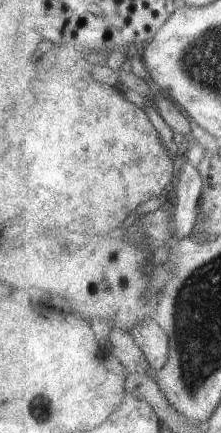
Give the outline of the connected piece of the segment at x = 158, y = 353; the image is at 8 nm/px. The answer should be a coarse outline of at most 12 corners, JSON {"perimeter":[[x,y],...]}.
{"perimeter":[[151,316],[129,328],[151,368],[169,358],[169,334]]}

